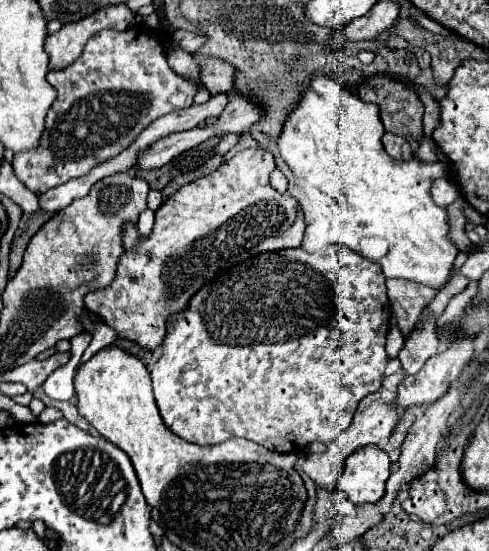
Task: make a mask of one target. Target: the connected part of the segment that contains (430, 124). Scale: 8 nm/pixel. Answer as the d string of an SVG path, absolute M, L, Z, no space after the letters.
M416 87L416 91L418 91L418 95L420 95L420 99L424 101L424 107L426 107L426 113L424 113L424 135L428 139L432 139L434 129L440 125L440 105L432 95L426 95L422 91L422 87Z

